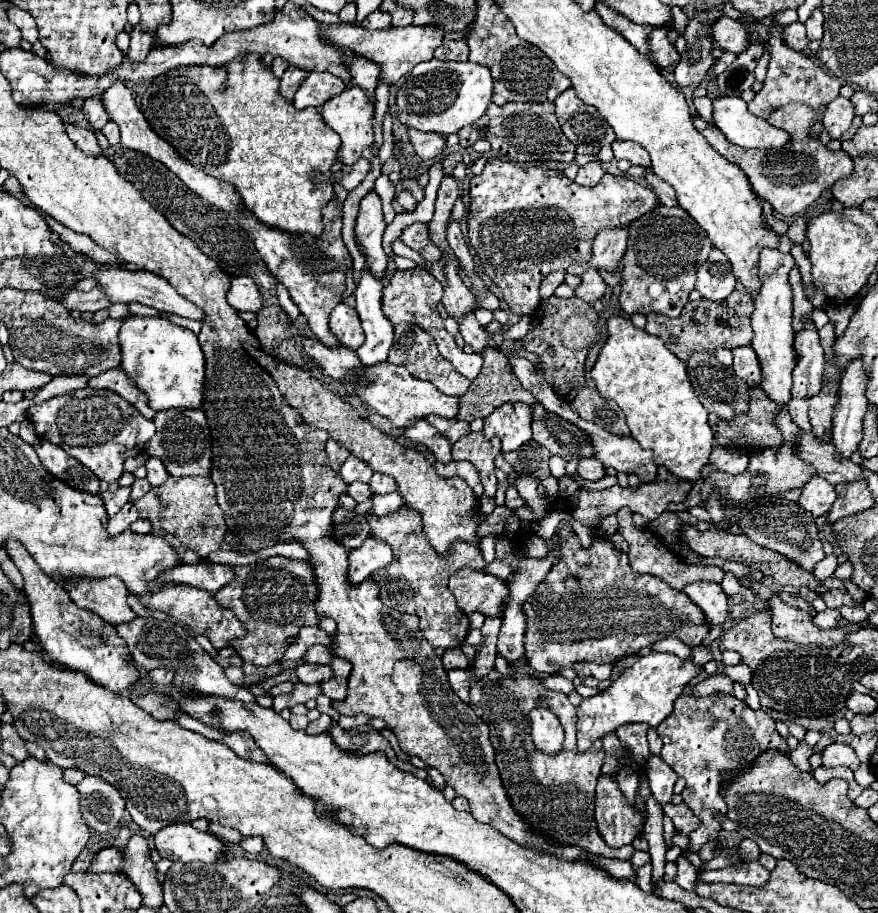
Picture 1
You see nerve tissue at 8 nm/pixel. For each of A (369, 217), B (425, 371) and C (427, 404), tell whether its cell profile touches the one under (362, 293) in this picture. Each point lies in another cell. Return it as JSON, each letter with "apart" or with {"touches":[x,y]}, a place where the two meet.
{"A":{"touches":[373,273]},"B":{"touches":[392,343]},"C":{"touches":[375,364]}}

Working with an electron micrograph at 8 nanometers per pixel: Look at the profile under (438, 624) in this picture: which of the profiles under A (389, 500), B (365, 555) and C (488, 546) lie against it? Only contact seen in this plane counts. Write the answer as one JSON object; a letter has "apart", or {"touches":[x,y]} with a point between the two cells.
{"A":{"touches":[388,514]},"B":{"touches":[391,550]},"C":{"touches":[482,554]}}

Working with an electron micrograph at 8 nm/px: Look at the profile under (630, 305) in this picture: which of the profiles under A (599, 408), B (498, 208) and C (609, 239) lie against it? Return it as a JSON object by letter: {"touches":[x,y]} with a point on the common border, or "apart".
{"A":"apart","B":{"touches":[642,214]},"C":{"touches":[627,241]}}

